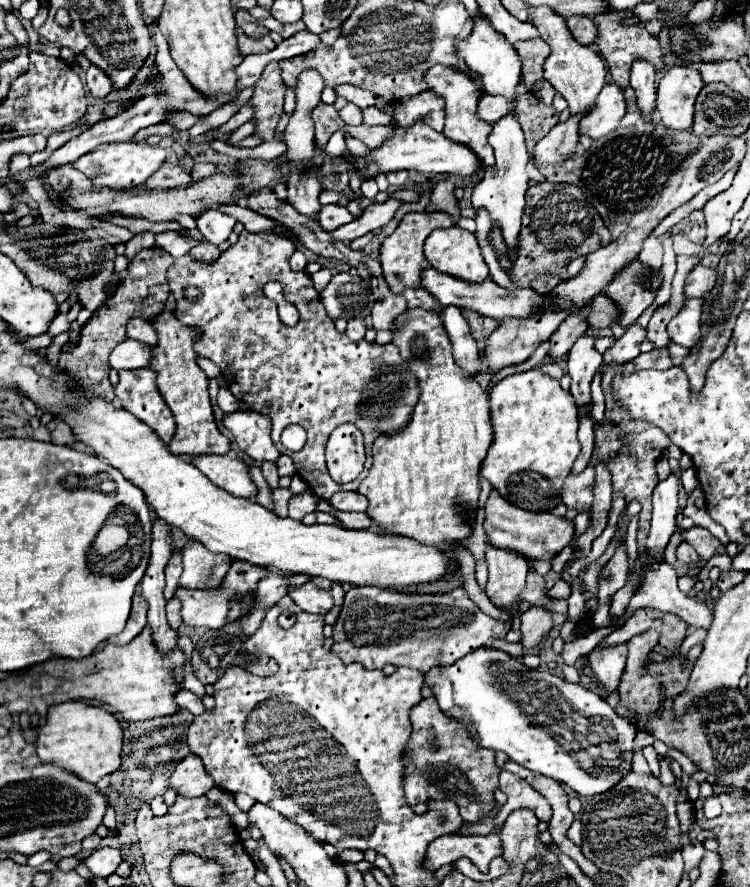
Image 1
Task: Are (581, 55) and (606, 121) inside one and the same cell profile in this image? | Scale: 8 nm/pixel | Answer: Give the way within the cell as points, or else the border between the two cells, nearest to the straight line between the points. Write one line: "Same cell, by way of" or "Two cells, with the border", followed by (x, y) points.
Two cells, with the border (589, 110), (590, 108), (593, 108), (595, 106), (595, 101), (598, 97), (598, 94), (602, 91), (602, 88), (604, 88), (604, 86), (609, 81)

